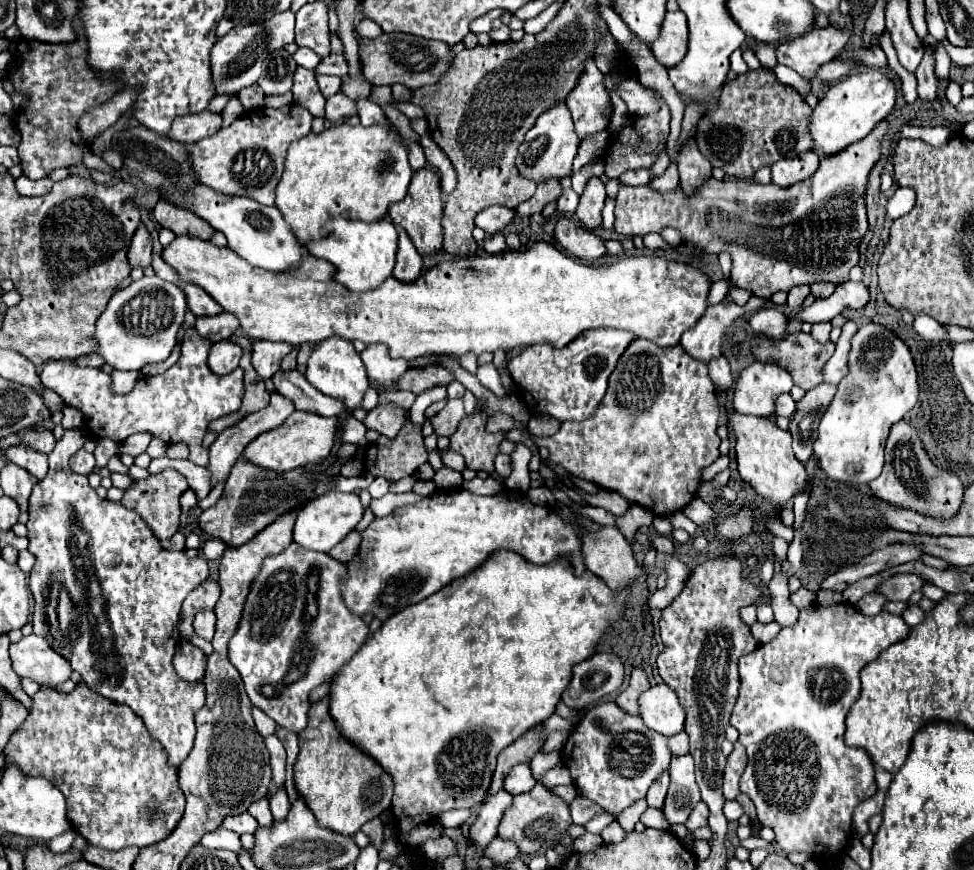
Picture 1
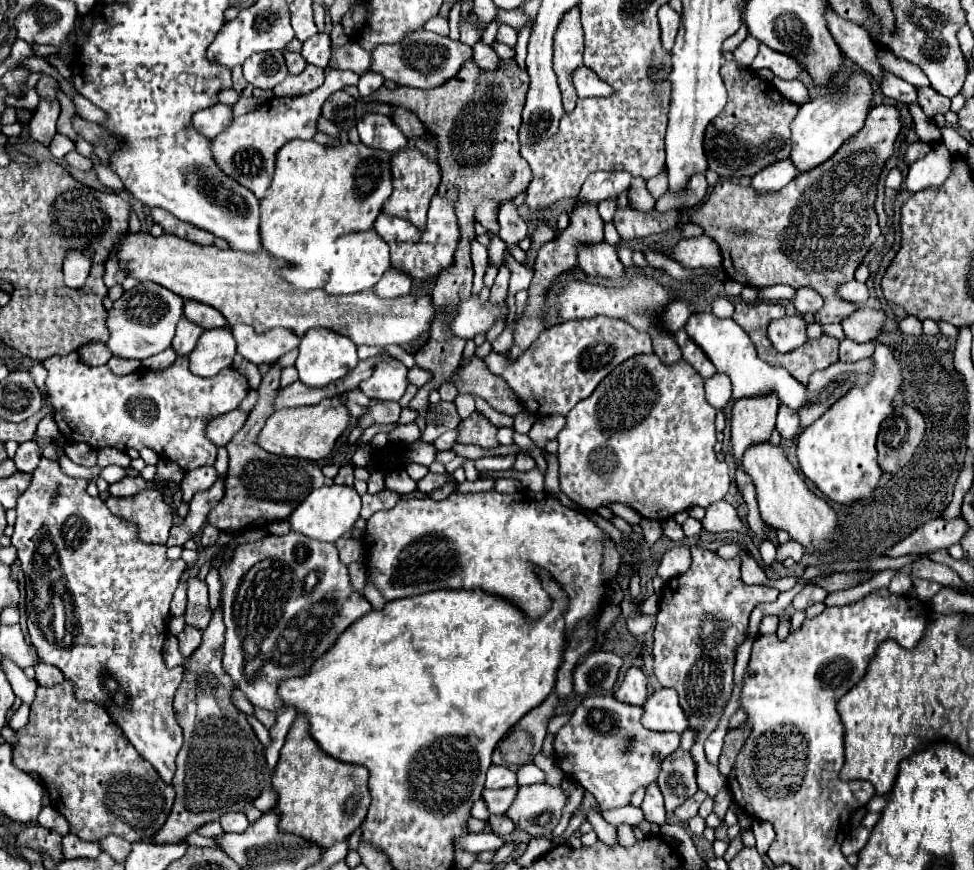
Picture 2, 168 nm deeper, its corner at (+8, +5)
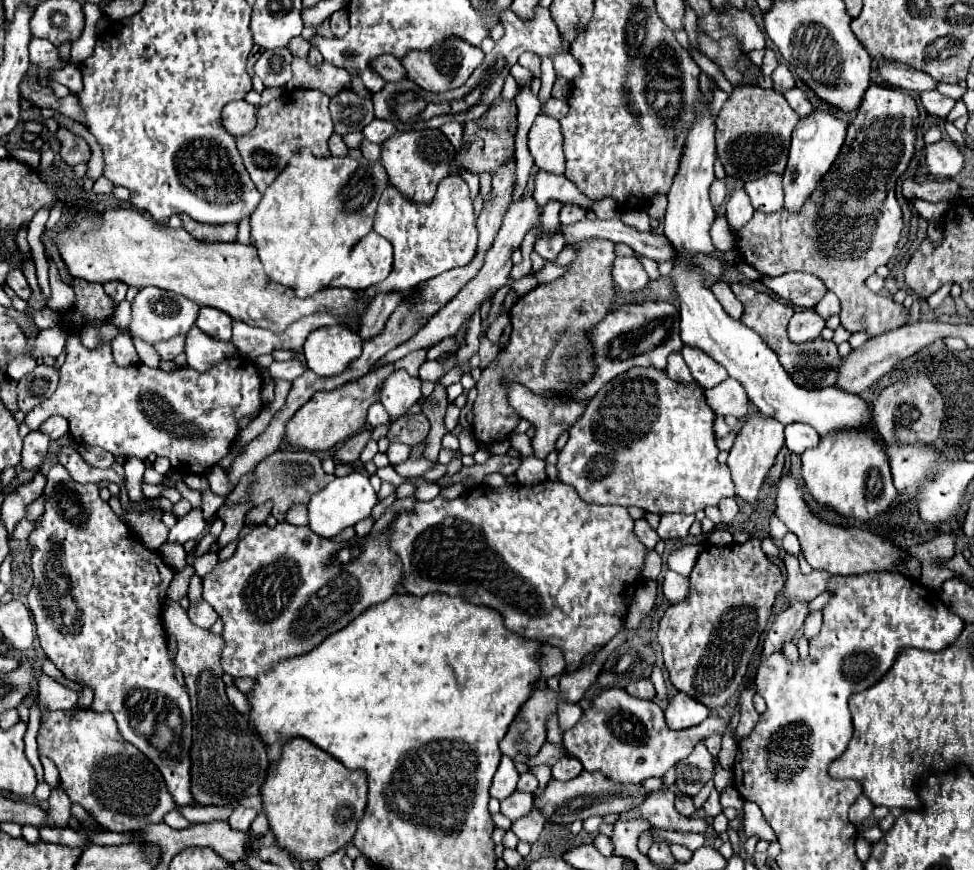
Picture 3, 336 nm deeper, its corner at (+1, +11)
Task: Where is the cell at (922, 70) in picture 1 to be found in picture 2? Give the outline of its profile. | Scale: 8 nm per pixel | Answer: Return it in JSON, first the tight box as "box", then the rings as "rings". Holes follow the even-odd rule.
{"box":[918,87,950,117],"rings":[[[932,87],[918,89],[918,101],[920,101],[922,111],[924,111],[928,117],[936,117],[938,113],[946,115],[946,113],[950,111],[950,99],[938,95]]]}

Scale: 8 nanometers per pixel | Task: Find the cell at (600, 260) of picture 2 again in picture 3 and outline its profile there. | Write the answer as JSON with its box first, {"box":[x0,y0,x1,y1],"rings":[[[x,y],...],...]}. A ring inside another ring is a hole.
{"box":[613,257,649,291],"rings":[[[615,257],[615,261],[613,261],[613,281],[623,291],[639,291],[647,285],[649,277],[643,271],[637,257]]]}

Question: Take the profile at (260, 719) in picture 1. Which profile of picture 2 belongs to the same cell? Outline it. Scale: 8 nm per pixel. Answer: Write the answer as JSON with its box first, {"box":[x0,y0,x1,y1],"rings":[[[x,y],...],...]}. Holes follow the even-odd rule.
{"box":[232,688,254,715],"rings":[[[235,688],[235,690],[233,691],[232,700],[233,700],[234,705],[241,712],[245,713],[246,715],[253,715],[254,707],[248,701],[244,693],[238,688]]]}

